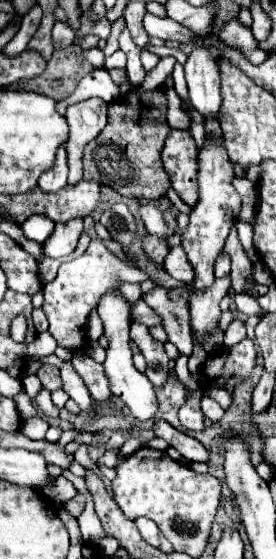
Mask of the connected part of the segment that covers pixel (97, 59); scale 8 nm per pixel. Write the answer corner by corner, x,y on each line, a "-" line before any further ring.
98,47
84,51
84,55
86,55
86,59
88,59
96,69
104,69
104,53
102,53

